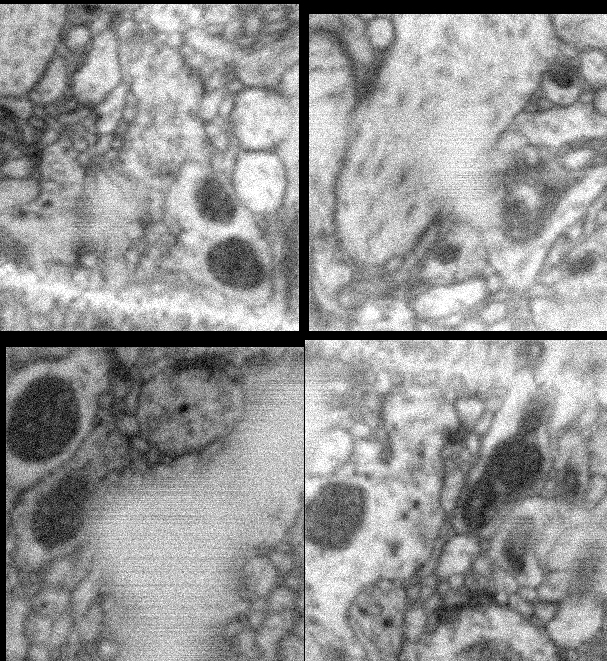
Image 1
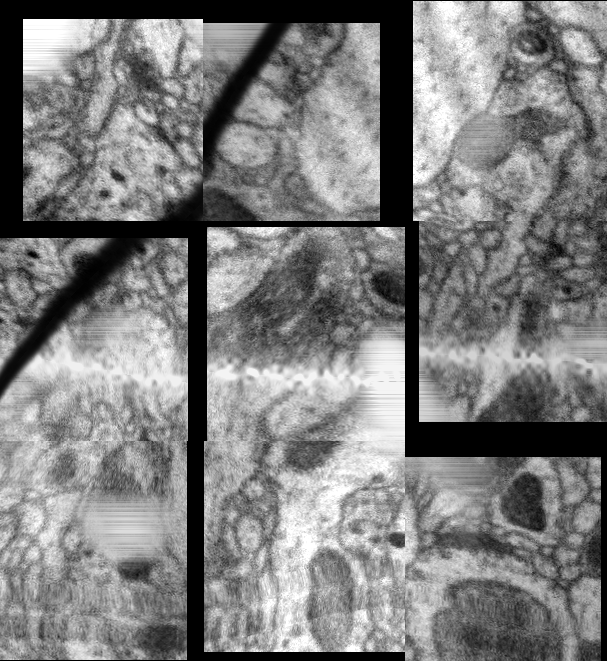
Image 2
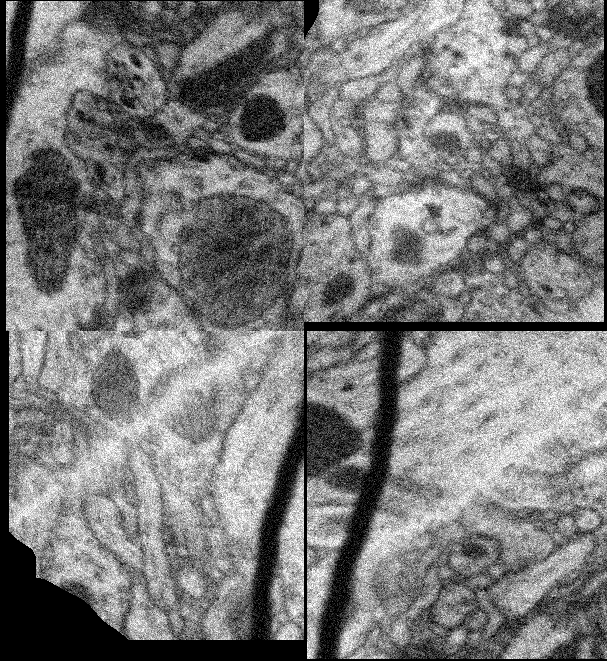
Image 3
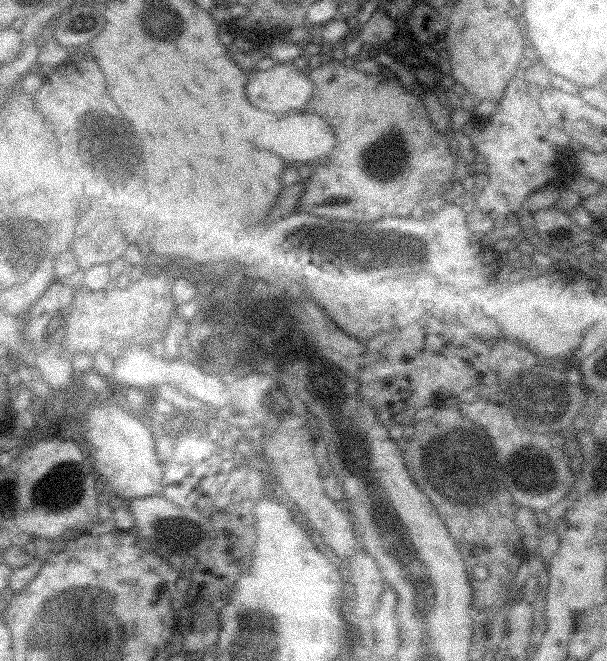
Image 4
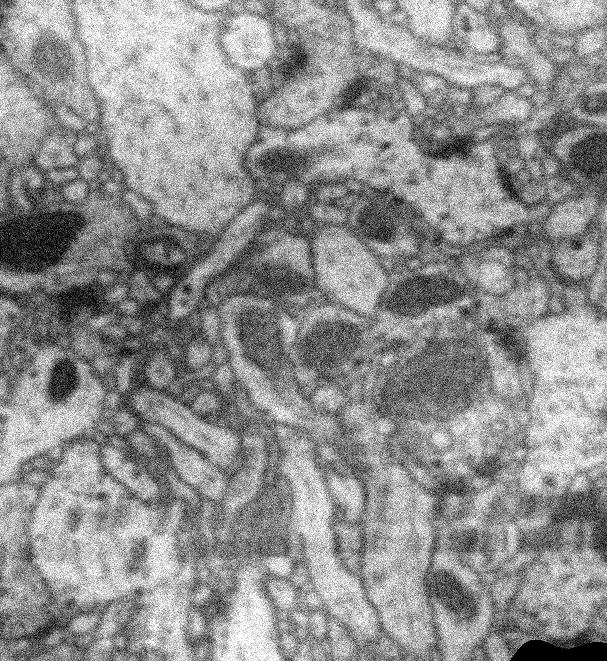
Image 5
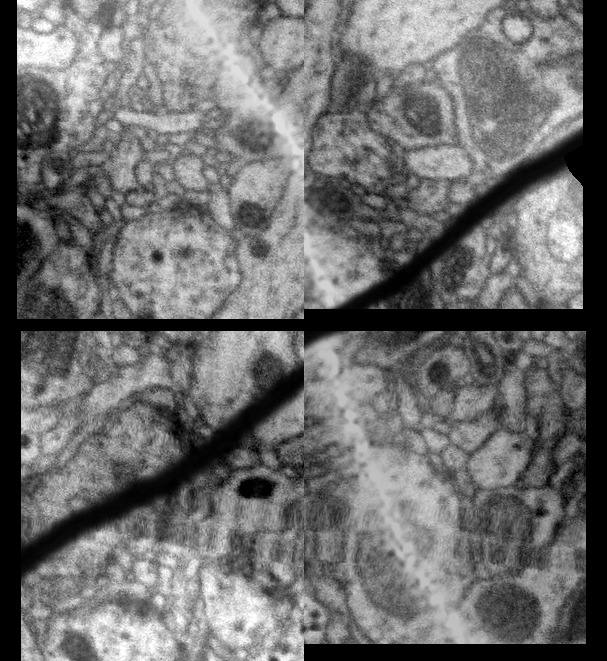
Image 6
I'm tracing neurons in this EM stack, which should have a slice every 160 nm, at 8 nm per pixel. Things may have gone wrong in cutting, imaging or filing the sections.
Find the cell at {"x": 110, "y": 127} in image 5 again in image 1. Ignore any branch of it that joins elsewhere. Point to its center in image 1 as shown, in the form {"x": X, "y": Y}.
{"x": 470, "y": 46}

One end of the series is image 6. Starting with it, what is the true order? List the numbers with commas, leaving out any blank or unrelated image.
6, 1, 2, 3, 4, 5

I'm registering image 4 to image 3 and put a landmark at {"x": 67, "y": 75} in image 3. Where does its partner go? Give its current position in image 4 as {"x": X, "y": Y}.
{"x": 258, "y": 495}

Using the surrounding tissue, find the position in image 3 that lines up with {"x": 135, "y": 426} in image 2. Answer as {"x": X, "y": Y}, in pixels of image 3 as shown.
{"x": 204, "y": 343}

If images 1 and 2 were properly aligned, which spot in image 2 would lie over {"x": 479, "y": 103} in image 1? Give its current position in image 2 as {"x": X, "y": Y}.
{"x": 464, "y": 78}

